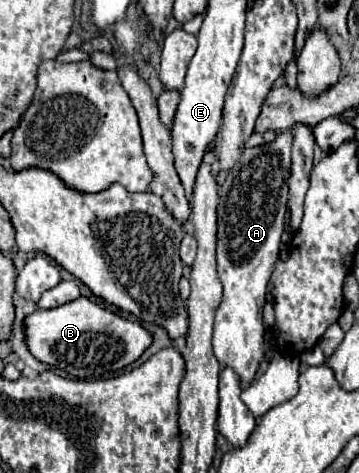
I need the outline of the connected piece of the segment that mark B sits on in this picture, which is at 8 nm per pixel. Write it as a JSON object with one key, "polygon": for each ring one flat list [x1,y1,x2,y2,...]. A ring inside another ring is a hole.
{"polygon":[[90,298,72,300,60,308,38,310,24,320,28,350,44,364,62,368,74,378,100,380,142,356,154,336,140,324,100,306]]}

